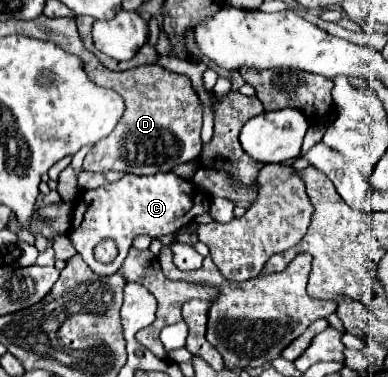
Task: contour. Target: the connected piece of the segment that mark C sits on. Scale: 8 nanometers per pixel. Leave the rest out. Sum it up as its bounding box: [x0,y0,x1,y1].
[68,172,210,276]

